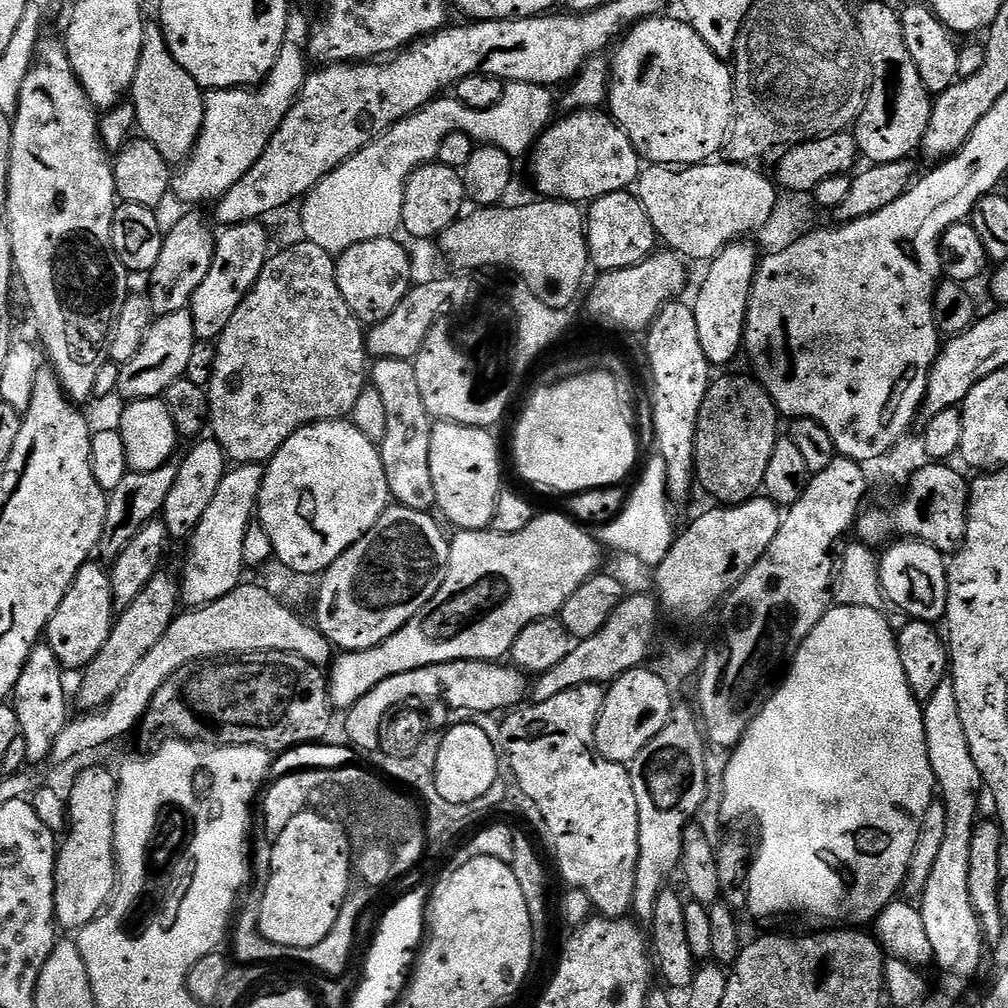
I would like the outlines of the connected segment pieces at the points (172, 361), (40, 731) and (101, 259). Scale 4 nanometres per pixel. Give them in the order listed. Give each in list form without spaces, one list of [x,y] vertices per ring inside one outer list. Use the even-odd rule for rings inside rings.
[[[191,311],[159,317],[146,334],[138,354],[134,354],[134,358],[130,358],[130,362],[121,367],[119,395],[124,395],[123,399],[128,402],[163,397],[165,390],[187,373],[190,354],[193,353],[196,342]]]
[[[46,642],[36,645],[30,654],[18,682],[14,686],[10,703],[18,714],[20,737],[26,742],[26,754],[34,765],[47,761],[54,750],[54,742],[58,742],[58,734],[68,725],[68,692],[64,689],[65,669],[60,667],[58,658],[54,658],[54,650]]]
[[[41,39],[36,46],[36,59],[32,69],[26,74],[26,82],[22,82],[22,94],[20,106],[12,120],[12,157],[8,167],[8,229],[12,235],[12,263],[15,275],[24,283],[24,292],[28,295],[28,304],[32,307],[32,316],[40,327],[40,340],[43,351],[53,360],[54,371],[60,377],[61,384],[69,400],[93,399],[92,391],[94,382],[98,379],[98,370],[102,370],[104,364],[110,360],[110,341],[112,339],[112,327],[116,325],[118,314],[130,294],[128,279],[130,273],[126,265],[119,260],[114,246],[114,220],[118,205],[116,195],[116,179],[114,178],[114,160],[107,148],[104,139],[100,137],[100,122],[98,109],[90,102],[86,90],[78,82],[74,70],[68,61],[68,46],[63,39]]]

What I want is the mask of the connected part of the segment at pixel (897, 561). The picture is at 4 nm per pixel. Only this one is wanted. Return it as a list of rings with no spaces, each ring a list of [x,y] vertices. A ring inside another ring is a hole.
[[[901,539],[883,549],[880,561],[880,581],[884,587],[884,595],[888,601],[901,608],[911,619],[940,622],[944,619],[946,602],[948,601],[948,564],[945,553],[938,551],[933,544],[923,544],[921,540]]]

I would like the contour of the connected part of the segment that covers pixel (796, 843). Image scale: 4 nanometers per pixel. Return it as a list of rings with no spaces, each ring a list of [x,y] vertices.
[[[832,606],[822,618],[822,622],[818,622],[818,626],[814,626],[814,630],[806,638],[806,642],[802,642],[802,646],[798,650],[798,654],[792,659],[792,666],[788,669],[786,675],[781,679],[780,688],[766,702],[766,706],[758,714],[758,718],[754,718],[754,722],[746,730],[746,734],[741,738],[739,744],[731,749],[728,765],[725,774],[725,797],[722,800],[721,818],[724,822],[730,820],[740,820],[744,816],[744,812],[757,812],[760,815],[760,852],[755,853],[752,861],[752,869],[748,875],[748,889],[750,890],[750,898],[748,899],[747,911],[753,912],[760,920],[772,920],[775,916],[813,916],[816,920],[829,920],[832,926],[864,926],[867,922],[875,921],[876,915],[897,899],[898,893],[903,889],[904,879],[906,878],[906,870],[910,866],[910,858],[914,854],[914,842],[918,842],[918,834],[922,830],[922,818],[926,818],[926,810],[930,810],[930,806],[934,803],[934,797],[937,795],[938,789],[936,779],[934,778],[934,770],[930,770],[930,754],[926,750],[926,730],[924,729],[924,709],[921,701],[916,700],[912,696],[910,690],[910,682],[906,682],[906,670],[902,670],[902,658],[898,658],[898,646],[896,645],[896,633],[892,631],[891,626],[886,622],[886,618],[878,610],[870,610],[862,606]]]

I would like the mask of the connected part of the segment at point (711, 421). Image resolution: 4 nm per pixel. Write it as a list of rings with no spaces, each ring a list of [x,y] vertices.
[[[724,376],[713,379],[702,402],[696,431],[695,479],[724,506],[742,504],[763,489],[766,466],[778,439],[776,403],[755,379]]]

